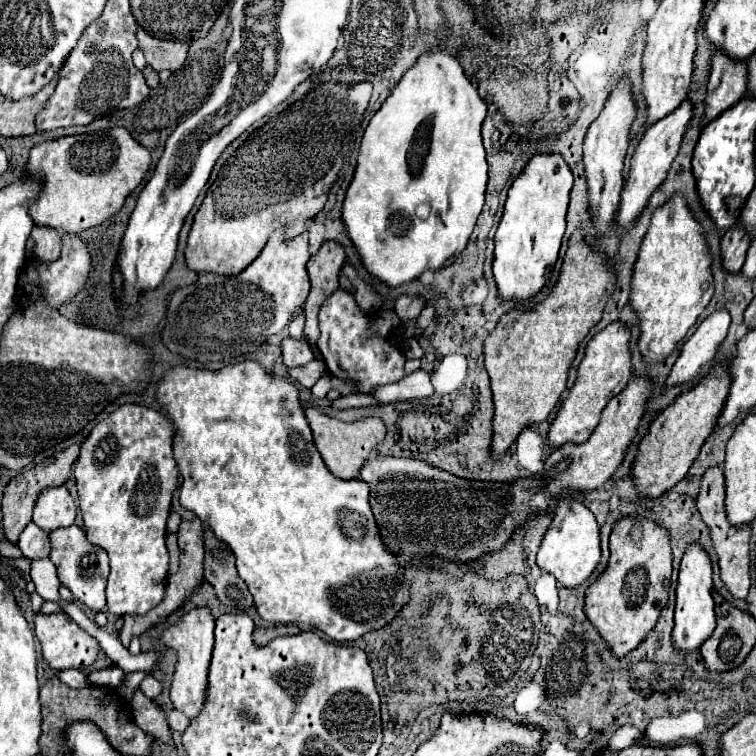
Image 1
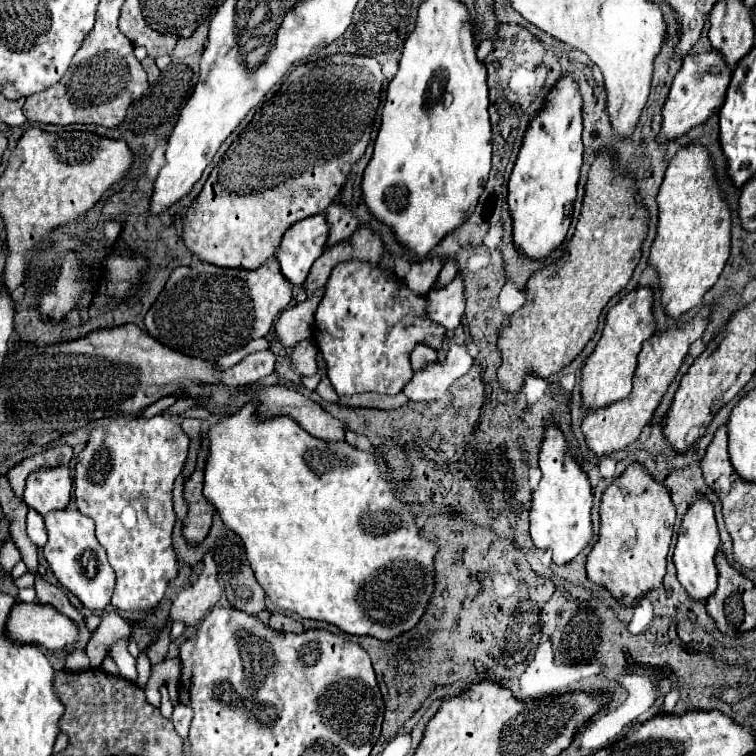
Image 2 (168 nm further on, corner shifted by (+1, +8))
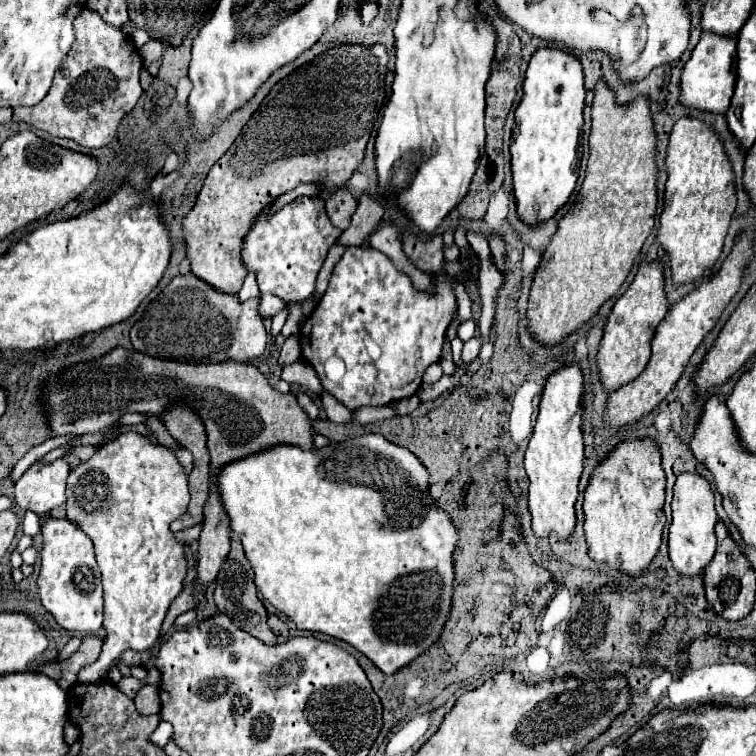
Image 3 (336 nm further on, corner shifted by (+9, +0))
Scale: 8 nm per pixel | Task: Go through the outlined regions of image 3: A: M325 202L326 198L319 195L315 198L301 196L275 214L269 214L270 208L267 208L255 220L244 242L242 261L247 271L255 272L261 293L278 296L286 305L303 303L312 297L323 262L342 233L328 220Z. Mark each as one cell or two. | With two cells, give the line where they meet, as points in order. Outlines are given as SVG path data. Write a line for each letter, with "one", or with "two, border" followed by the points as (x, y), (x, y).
A: one

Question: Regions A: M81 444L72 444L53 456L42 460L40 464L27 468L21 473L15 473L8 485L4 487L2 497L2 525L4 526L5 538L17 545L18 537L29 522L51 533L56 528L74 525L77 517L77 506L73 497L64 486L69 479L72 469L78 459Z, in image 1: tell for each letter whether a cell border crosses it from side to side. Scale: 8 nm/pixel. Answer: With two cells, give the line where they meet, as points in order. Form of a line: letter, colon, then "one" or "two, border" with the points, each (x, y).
A: two, border (63, 485), (46, 487), (39, 494), (32, 510), (31, 520)

